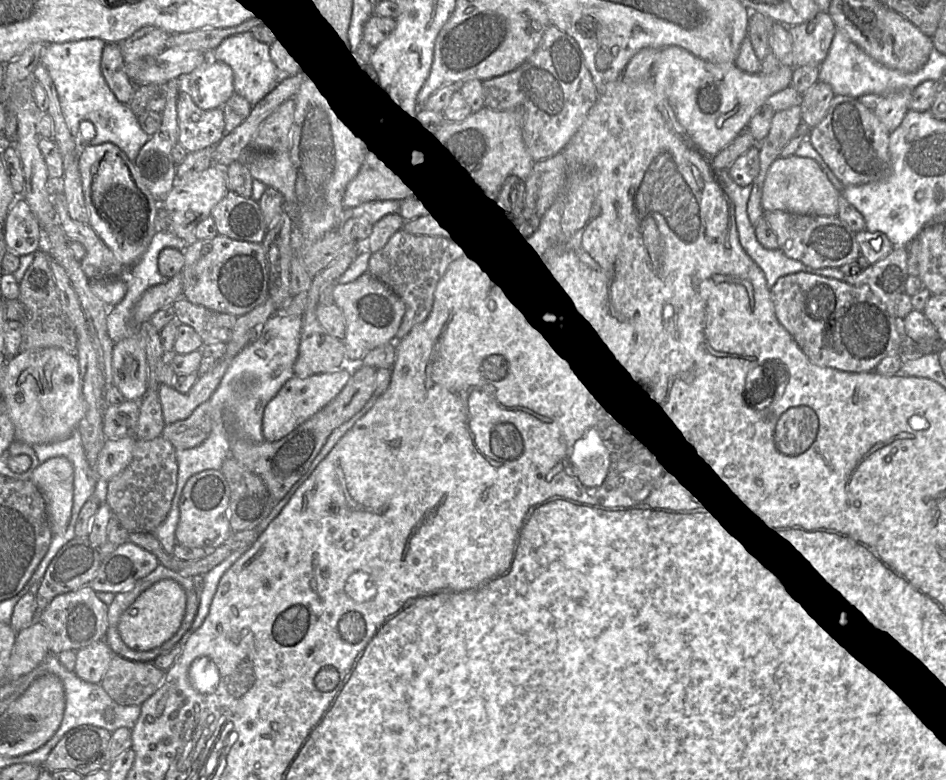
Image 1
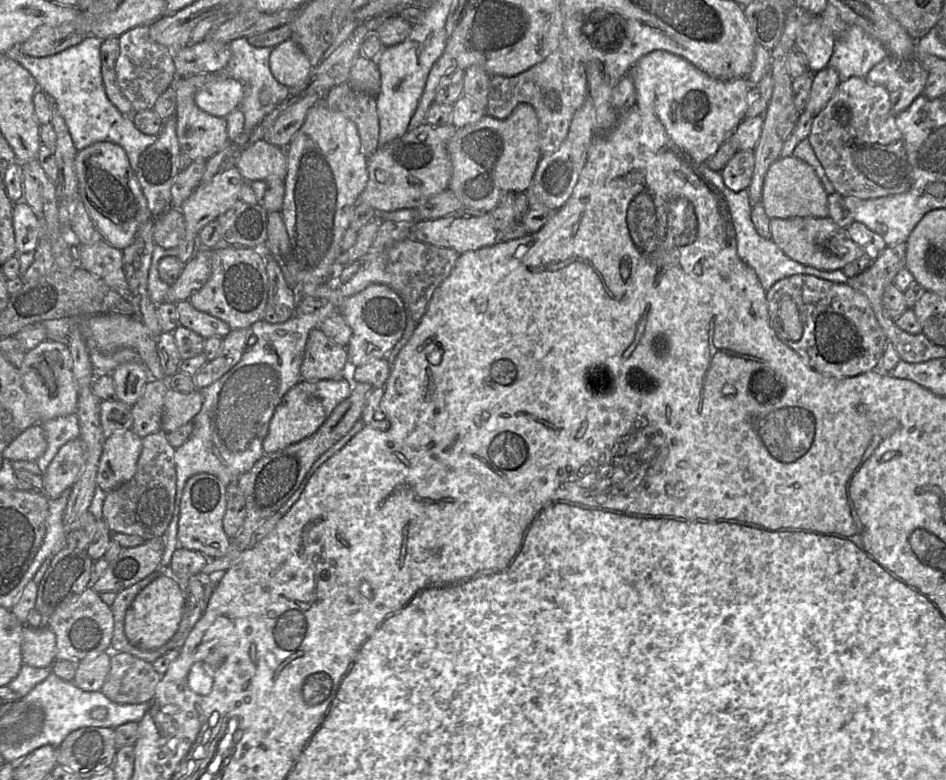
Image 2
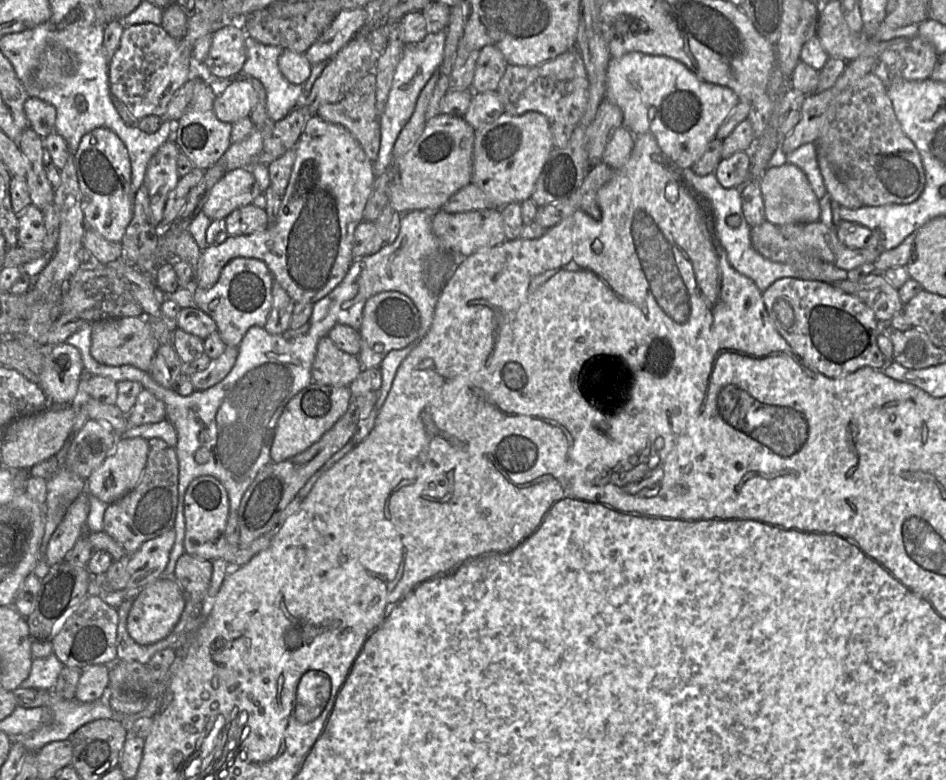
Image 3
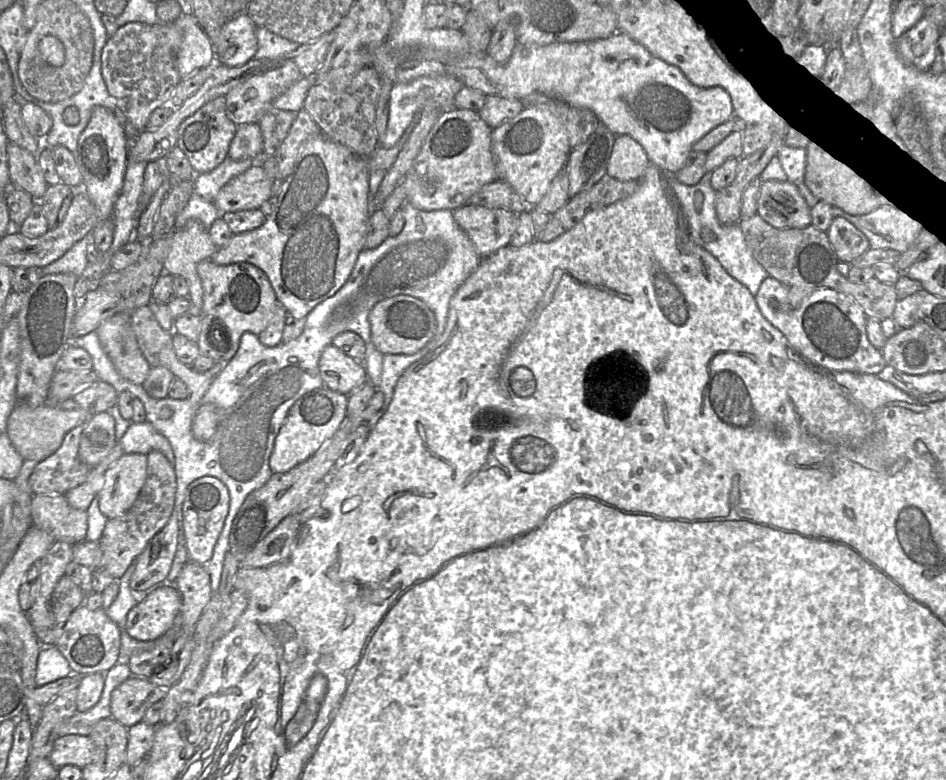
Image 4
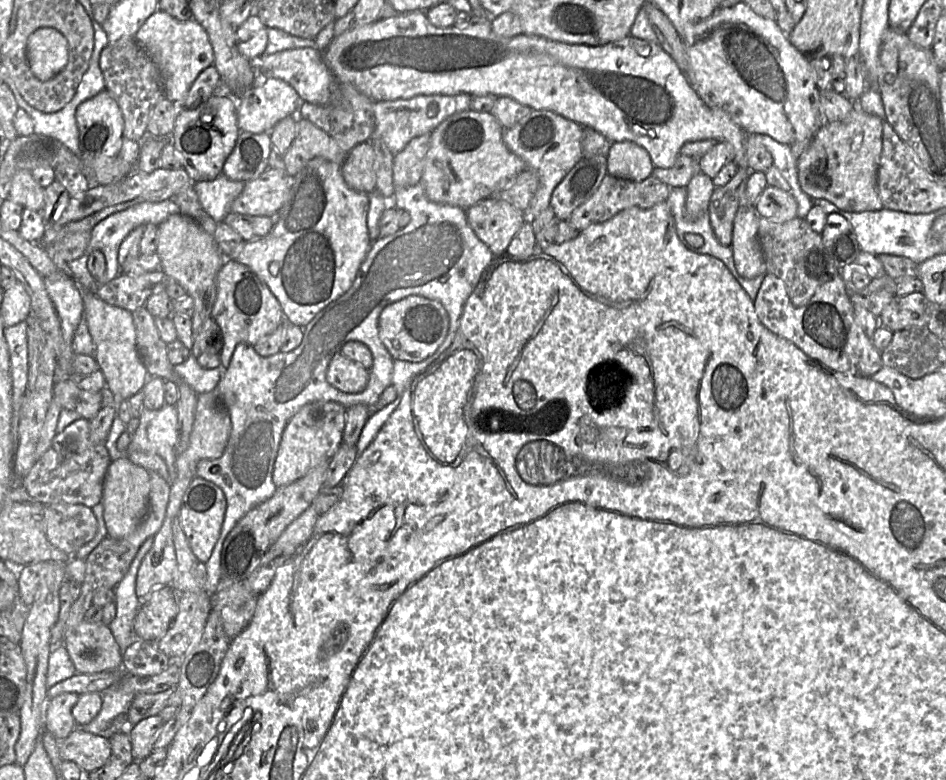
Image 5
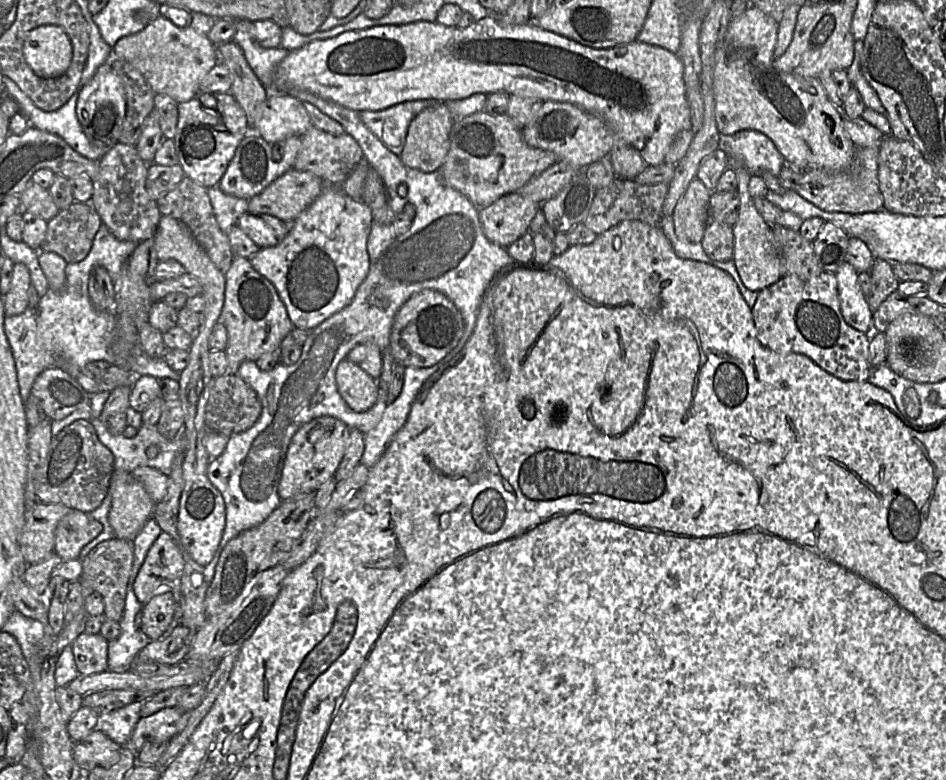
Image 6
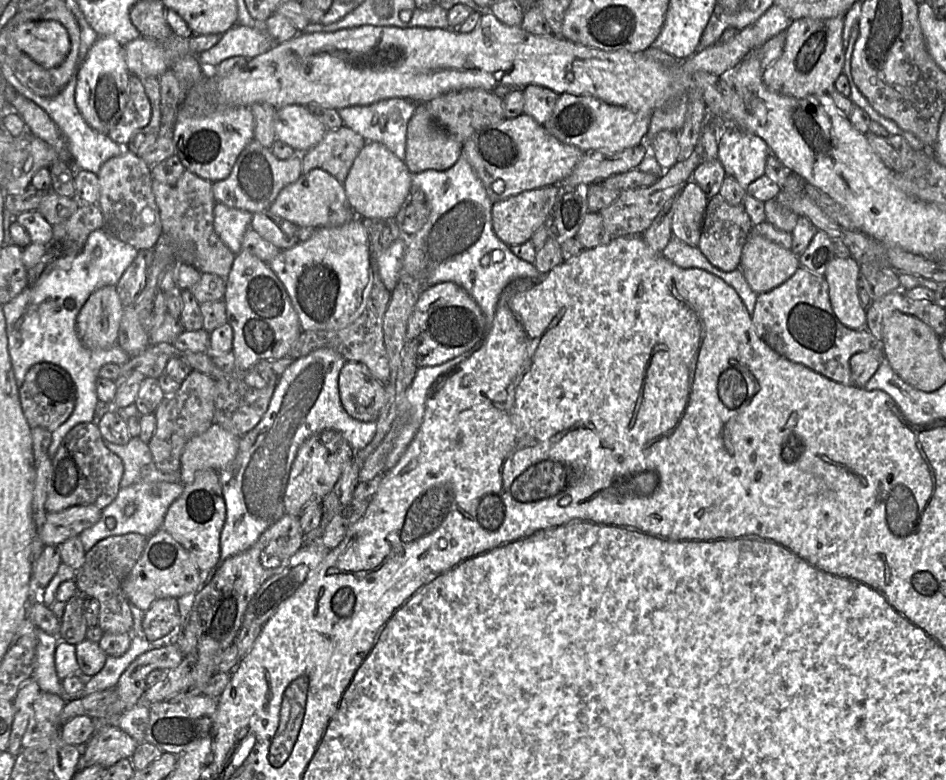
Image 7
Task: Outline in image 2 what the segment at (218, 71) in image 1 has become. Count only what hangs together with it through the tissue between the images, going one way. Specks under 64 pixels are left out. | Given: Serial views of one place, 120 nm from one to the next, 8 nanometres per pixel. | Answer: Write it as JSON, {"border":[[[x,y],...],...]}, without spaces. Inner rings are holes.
{"border":[[[223,73],[197,90],[195,103],[206,113],[225,118],[233,110],[240,109],[243,97],[243,84]]]}

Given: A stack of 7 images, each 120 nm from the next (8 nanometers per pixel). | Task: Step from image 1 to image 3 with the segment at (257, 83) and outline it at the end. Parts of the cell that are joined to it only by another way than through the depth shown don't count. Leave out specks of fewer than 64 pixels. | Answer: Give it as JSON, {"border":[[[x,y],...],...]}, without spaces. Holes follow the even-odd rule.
{"border":[[[252,37],[245,38],[247,59],[241,75],[257,79],[265,89],[269,117],[280,120],[302,101],[303,86],[290,83],[281,73],[278,58],[283,48],[264,45]],[[254,128],[241,142],[230,143],[229,148],[222,156],[225,171],[250,167],[262,153],[262,142],[261,133]]]}

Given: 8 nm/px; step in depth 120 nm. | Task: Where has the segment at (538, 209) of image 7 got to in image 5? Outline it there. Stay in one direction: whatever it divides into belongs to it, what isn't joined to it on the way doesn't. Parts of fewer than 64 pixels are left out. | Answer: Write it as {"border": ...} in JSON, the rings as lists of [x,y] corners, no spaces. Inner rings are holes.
{"border":[[[487,198],[466,209],[467,221],[476,236],[485,243],[495,256],[507,253],[507,248],[527,220],[527,212],[509,202]]]}

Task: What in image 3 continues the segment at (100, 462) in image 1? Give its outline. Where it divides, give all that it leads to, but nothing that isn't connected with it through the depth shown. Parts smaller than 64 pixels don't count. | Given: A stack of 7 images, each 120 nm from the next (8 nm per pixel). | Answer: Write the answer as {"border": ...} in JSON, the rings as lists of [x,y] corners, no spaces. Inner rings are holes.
{"border":[[[142,437],[118,438],[112,452],[87,478],[87,493],[107,505],[123,497],[140,481],[148,451],[148,440]]]}

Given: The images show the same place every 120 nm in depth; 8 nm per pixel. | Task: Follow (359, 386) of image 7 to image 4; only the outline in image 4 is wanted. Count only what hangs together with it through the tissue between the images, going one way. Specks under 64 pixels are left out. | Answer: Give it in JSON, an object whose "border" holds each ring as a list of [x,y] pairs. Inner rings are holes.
{"border":[[[330,344],[324,348],[318,362],[324,386],[348,395],[367,381],[363,361],[357,361]]]}

